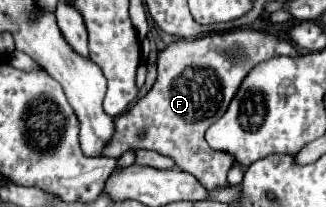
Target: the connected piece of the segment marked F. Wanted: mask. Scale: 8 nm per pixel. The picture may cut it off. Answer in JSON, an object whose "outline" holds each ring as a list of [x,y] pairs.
{"outline":[[[251,29],[171,43],[165,51],[159,51],[159,73],[153,89],[117,117],[117,139],[109,143],[105,155],[117,159],[127,149],[147,147],[171,157],[181,171],[195,175],[209,191],[229,187],[227,171],[235,159],[229,153],[213,151],[205,141],[205,131],[227,111],[251,69],[275,55],[299,53],[283,35],[265,35]]]}

